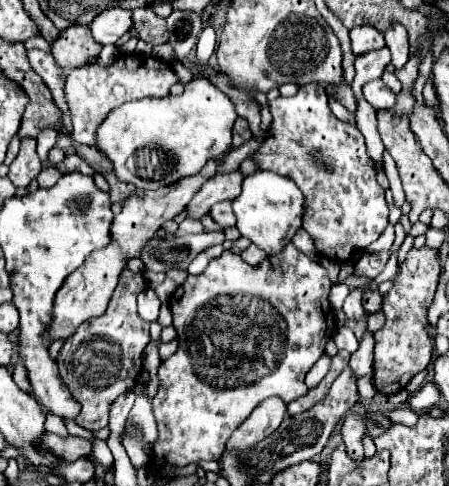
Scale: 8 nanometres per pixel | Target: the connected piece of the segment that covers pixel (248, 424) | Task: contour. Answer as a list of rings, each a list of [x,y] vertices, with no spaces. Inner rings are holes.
[[[266,399],[252,411],[252,415],[238,427],[226,443],[226,449],[234,449],[238,453],[250,451],[258,441],[266,439],[284,419],[286,403],[282,399]]]

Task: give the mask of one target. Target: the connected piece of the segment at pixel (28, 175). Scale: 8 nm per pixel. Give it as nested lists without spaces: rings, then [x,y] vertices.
[[[26,137],[20,141],[20,151],[18,151],[16,159],[12,161],[10,173],[8,173],[8,179],[16,187],[28,187],[28,183],[32,179],[36,179],[36,175],[42,169],[42,163],[36,153],[36,143],[38,141],[34,137]]]

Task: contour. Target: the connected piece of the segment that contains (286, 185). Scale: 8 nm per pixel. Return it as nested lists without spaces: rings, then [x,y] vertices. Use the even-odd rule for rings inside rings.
[[[260,171],[244,179],[242,193],[232,201],[232,209],[236,213],[236,229],[240,235],[248,237],[268,255],[274,255],[292,241],[292,235],[300,227],[304,215],[304,195],[292,179]]]

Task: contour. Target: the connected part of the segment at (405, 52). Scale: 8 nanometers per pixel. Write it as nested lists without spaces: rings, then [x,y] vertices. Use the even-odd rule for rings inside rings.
[[[392,23],[388,33],[384,33],[386,47],[392,53],[392,65],[396,69],[402,69],[406,61],[410,59],[410,45],[408,45],[408,33],[400,23]]]

